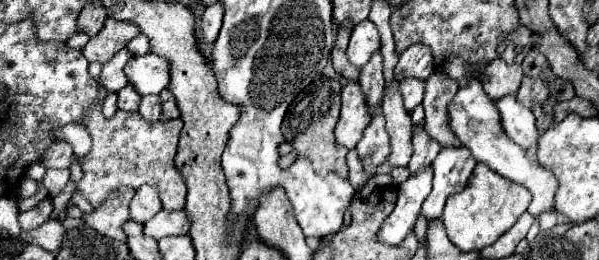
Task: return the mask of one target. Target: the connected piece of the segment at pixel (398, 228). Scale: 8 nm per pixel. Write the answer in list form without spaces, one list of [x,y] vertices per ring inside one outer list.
[[[432,166],[422,168],[416,176],[410,176],[398,186],[398,202],[394,212],[384,220],[378,238],[386,244],[400,244],[406,234],[414,228],[414,222],[420,214],[422,202],[432,190]]]

